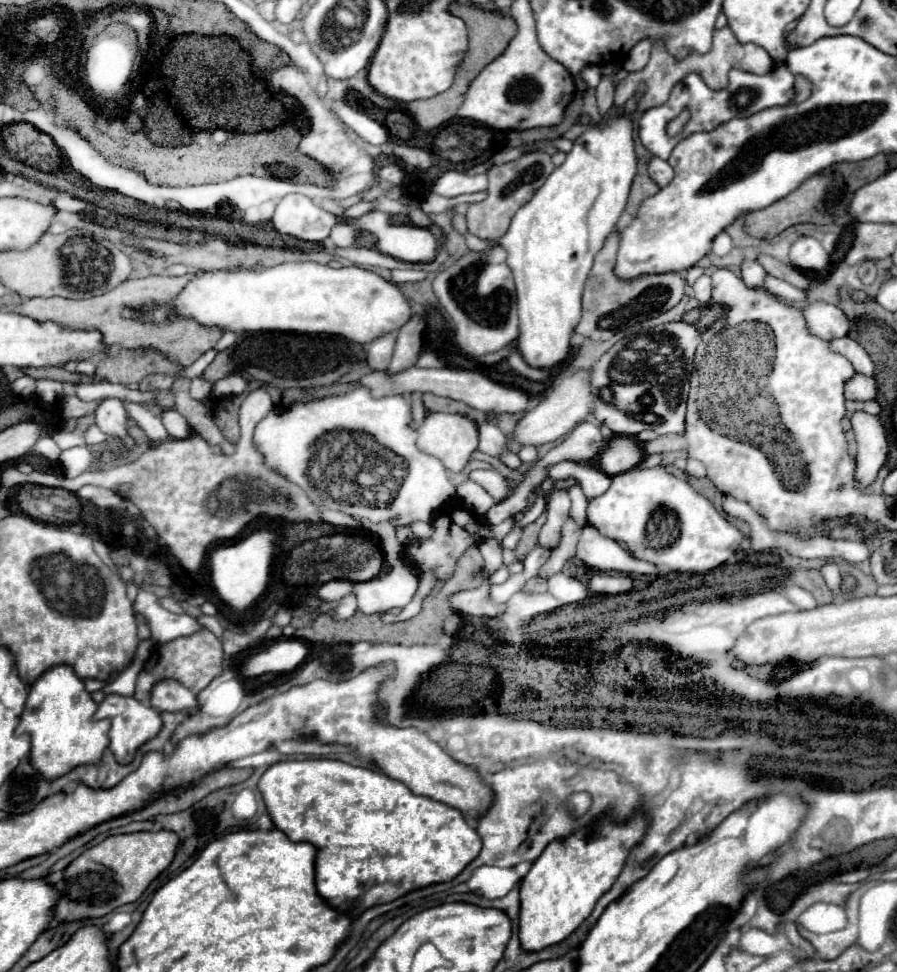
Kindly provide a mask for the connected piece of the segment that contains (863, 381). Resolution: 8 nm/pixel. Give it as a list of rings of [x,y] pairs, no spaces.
[[[855,373],[845,383],[845,399],[851,399],[851,401],[869,401],[869,399],[875,399],[875,395],[877,395],[875,379],[867,377],[863,373]]]

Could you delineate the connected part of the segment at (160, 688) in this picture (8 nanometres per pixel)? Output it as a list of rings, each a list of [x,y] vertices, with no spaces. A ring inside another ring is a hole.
[[[175,679],[157,681],[151,689],[149,703],[151,703],[151,707],[155,707],[159,711],[181,711],[181,709],[185,709],[187,713],[193,713],[199,709],[195,693],[191,689],[185,689]]]

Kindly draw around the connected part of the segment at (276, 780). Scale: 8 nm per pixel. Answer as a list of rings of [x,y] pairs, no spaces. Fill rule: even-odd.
[[[303,759],[275,763],[259,779],[259,791],[277,829],[291,841],[309,841],[317,845],[317,891],[331,907],[353,917],[413,889],[451,881],[481,851],[479,833],[465,821],[459,809],[433,801],[431,797],[415,795],[407,785],[385,773],[343,761]]]

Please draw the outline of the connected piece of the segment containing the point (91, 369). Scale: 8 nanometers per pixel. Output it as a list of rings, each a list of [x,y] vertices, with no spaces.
[[[75,361],[75,363],[67,363],[65,369],[75,371],[75,373],[83,373],[83,375],[93,375],[95,373],[95,361]]]

